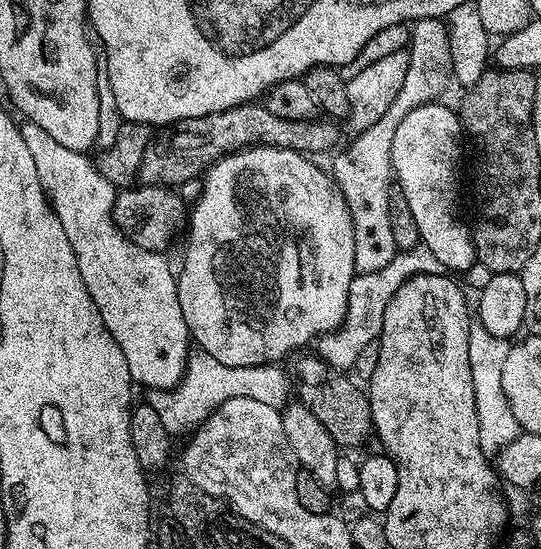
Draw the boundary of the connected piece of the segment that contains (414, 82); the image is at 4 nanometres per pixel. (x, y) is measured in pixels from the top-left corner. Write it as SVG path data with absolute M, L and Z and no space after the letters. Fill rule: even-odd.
M417 19L417 20L414 20L414 23L413 23L413 26L412 26L412 27L411 27L411 42L410 42L410 44L409 44L409 50L408 50L408 57L409 57L409 65L408 65L408 68L407 68L407 70L406 70L406 74L405 74L405 81L403 81L403 82L402 82L402 86L401 86L401 89L400 89L400 90L398 90L398 94L397 94L397 97L395 97L395 98L393 98L393 103L392 103L392 104L391 104L391 105L389 105L389 109L386 109L386 110L385 110L385 113L384 113L384 114L382 114L382 116L381 116L381 117L380 117L380 118L378 118L378 120L377 120L377 121L376 121L376 122L374 122L374 124L373 124L373 125L370 125L370 126L369 126L369 129L365 129L365 130L364 130L364 131L362 131L362 132L360 132L360 133L359 133L359 134L356 134L356 135L355 135L355 136L354 136L354 138L352 138L352 139L351 139L351 140L353 140L353 141L352 141L352 143L351 143L351 144L349 144L349 145L348 145L348 147L347 147L347 148L345 148L345 147L346 147L346 146L344 146L344 147L343 147L343 148L342 148L342 149L339 149L339 150L336 150L336 151L335 151L335 152L334 152L334 155L333 155L333 158L335 158L335 160L333 160L333 161L332 161L332 163L331 163L331 167L330 167L330 166L329 166L329 174L330 174L330 176L331 176L331 178L332 178L332 180L333 180L333 183L334 183L334 186L336 186L336 187L338 187L338 188L339 188L339 191L340 191L340 193L341 193L341 194L343 194L343 196L344 196L344 197L345 197L345 201L346 201L346 202L347 202L347 204L348 204L348 205L349 205L349 213L350 213L350 214L351 214L351 220L352 220L352 221L353 221L353 222L354 222L354 223L355 223L355 224L357 224L357 226L356 226L356 227L355 227L355 229L354 229L354 233L353 233L353 241L354 241L354 242L355 242L355 244L354 244L354 245L353 245L353 261L354 261L354 262L355 262L355 270L356 270L356 272L358 272L358 273L361 273L361 274L365 274L365 273L374 273L374 272L376 272L376 271L377 271L377 270L379 270L379 269L382 269L382 268L384 268L384 267L385 267L385 265L389 265L389 261L392 261L392 259L393 259L393 257L394 257L394 255L395 255L395 253L396 253L396 252L397 252L397 250L396 250L396 248L395 248L395 245L394 245L394 241L392 241L392 239L390 239L390 238L389 238L389 236L391 236L391 234L392 234L392 225L391 225L391 222L390 222L390 221L389 221L389 191L390 191L390 190L391 190L391 188L393 188L393 172L392 172L392 170L391 170L391 150L392 150L392 149L393 149L393 133L397 133L397 125L401 125L401 121L405 121L405 116L407 116L407 114L408 114L408 113L413 113L413 109L417 109L417 108L418 108L418 107L420 107L420 106L421 106L421 105L425 105L425 104L426 104L426 103L433 103L433 102L436 102L436 101L439 101L439 100L442 100L442 99L443 99L443 98L444 98L444 96L443 96L443 94L445 94L445 93L446 93L446 91L447 91L447 86L449 86L449 85L450 85L450 86L452 86L452 83L453 83L453 78L452 78L452 73L451 73L451 65L450 65L450 55L449 55L449 33L448 33L448 32L447 32L447 24L446 24L446 22L444 22L444 20L443 20L443 19ZM363 223L364 223L364 225L365 225L365 226L367 226L367 227L379 227L379 226L380 226L380 228L381 228L381 231L382 231L382 234L383 234L383 235L384 235L384 236L387 236L387 237L383 237L383 240L379 240L379 239L367 239L367 240L365 240L365 241L364 241L364 243L363 243L363 227L362 227L362 226L363 226Z

